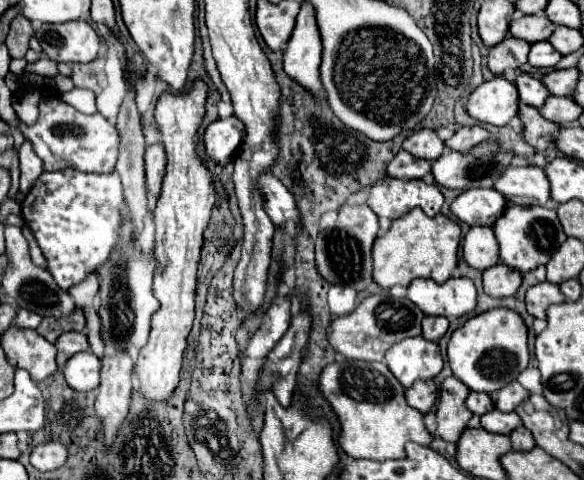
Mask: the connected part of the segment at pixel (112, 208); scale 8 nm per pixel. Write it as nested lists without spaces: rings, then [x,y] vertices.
[[[64,168],[58,172],[44,172],[36,180],[36,184],[30,188],[30,192],[26,194],[22,202],[22,216],[42,248],[48,272],[54,276],[56,284],[62,290],[68,290],[70,286],[80,284],[88,274],[92,274],[96,268],[100,268],[108,260],[110,252],[116,246],[118,228],[122,224],[122,202],[124,202],[124,192],[122,192],[120,176],[116,172],[84,174],[74,168]]]

